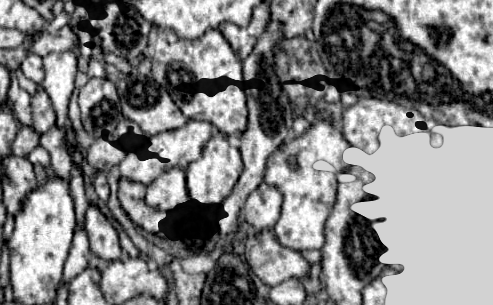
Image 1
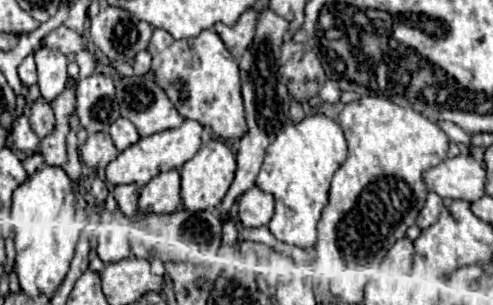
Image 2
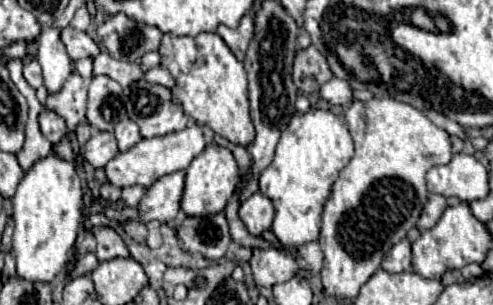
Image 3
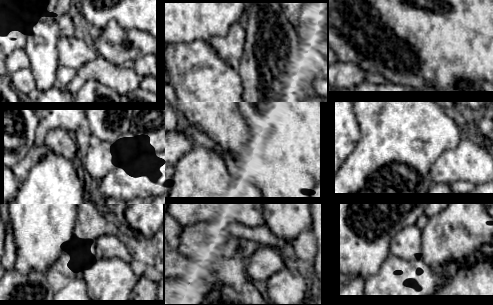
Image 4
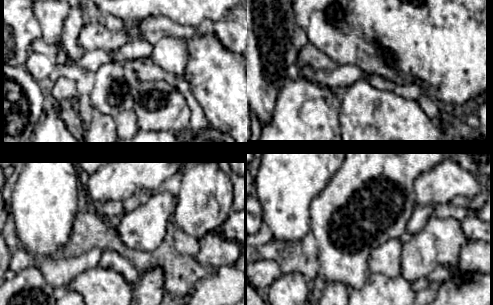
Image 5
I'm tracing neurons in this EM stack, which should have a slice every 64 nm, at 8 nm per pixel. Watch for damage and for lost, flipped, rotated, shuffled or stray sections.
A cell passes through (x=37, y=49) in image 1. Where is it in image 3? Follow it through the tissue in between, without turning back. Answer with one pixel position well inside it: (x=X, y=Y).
(x=80, y=47)

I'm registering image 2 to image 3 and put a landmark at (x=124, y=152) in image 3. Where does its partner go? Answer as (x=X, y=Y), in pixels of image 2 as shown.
(x=119, y=151)

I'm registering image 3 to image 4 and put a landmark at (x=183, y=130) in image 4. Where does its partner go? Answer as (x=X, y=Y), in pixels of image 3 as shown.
(x=194, y=132)

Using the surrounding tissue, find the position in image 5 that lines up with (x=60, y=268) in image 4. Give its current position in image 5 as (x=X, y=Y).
(x=61, y=279)

